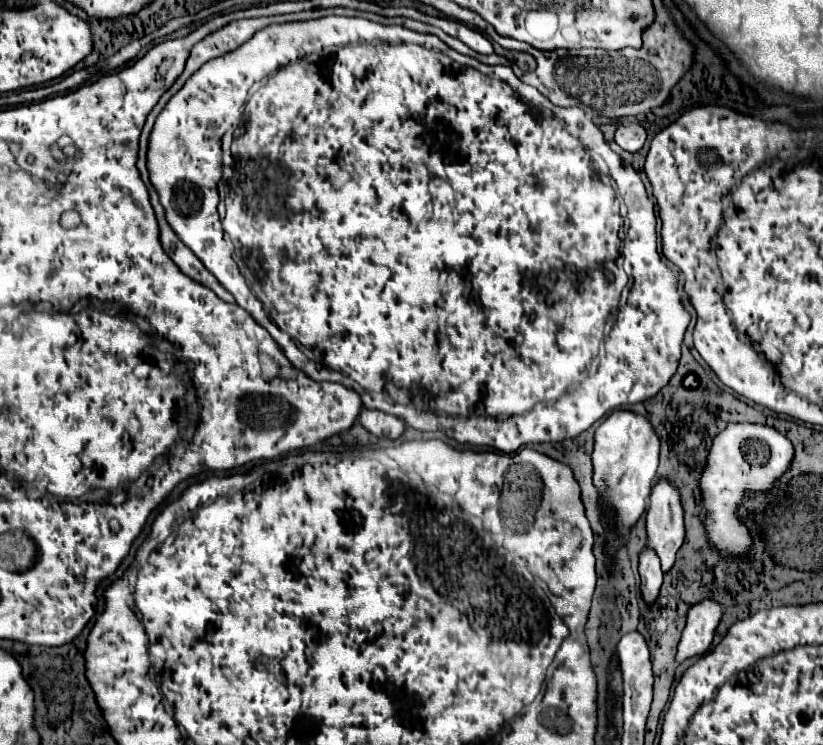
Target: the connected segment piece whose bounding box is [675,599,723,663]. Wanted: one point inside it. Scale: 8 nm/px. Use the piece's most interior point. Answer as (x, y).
(703, 618)

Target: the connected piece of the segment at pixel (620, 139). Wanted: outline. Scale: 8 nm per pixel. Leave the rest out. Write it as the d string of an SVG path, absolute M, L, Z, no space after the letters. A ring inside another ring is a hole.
M625 123L625 125L619 125L615 131L615 143L621 149L631 151L631 153L639 151L643 147L645 139L647 139L647 133L639 123Z

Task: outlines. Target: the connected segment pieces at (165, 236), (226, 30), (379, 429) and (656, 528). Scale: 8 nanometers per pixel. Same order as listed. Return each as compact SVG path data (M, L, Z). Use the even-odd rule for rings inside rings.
M151 187L147 189L149 191L149 199L151 199L151 205L155 209L155 217L157 217L157 223L159 223L159 239L161 239L161 245L163 245L163 251L173 259L173 263L187 275L191 277L193 281L209 287L211 291L215 291L215 295L219 299L223 299L225 303L233 303L235 299L231 297L231 293L227 293L219 281L215 281L215 277L211 277L211 273L207 273L207 269L203 269L203 263L191 253L191 249L187 249L187 245L183 245L179 241L179 237L173 233L173 229L169 227L167 219L165 219L165 211L159 203L159 197L157 197L157 191Z
M313 9L313 11L303 11L303 13L291 13L284 15L275 15L275 17L259 17L259 19L241 19L241 21L233 21L233 23L229 23L229 25L225 25L223 29L219 29L219 31L215 31L215 33L209 33L205 39L201 39L193 49L191 49L191 55L189 55L189 59L187 59L187 63L185 63L185 71L175 79L175 83L171 85L171 89L167 89L165 93L163 93L163 97L159 99L159 103L153 107L153 111L149 113L149 117L147 117L147 121L145 121L145 127L143 127L143 139L141 139L141 145L145 145L147 143L147 135L149 135L149 131L151 131L151 127L153 127L153 123L155 123L155 119L157 119L157 115L161 113L161 109L167 105L167 101L171 99L171 95L175 93L175 91L179 91L181 87L183 87L183 83L203 65L203 63L207 63L209 59L215 59L215 57L219 57L219 55L225 55L225 53L229 53L229 51L233 51L233 49L237 49L239 45L243 45L251 35L255 35L259 29L263 29L263 27L267 27L267 25L271 25L271 23L289 23L289 21L305 21L309 19L319 19L319 17L325 17L328 15L337 15L337 16L345 16L345 17L363 17L363 19L369 19L369 21L375 21L375 23L381 23L381 25L397 25L397 19L387 19L387 17L381 17L381 15L377 15L374 13L361 13L361 11L353 11L353 9Z
M367 407L361 409L357 423L361 423L375 437L387 437L387 439L397 439L405 429L405 423L399 421L399 417L387 415L383 411L373 411Z
M659 481L651 491L651 505L647 511L647 545L655 549L661 559L663 573L675 563L675 553L683 543L683 507L679 491L669 481Z

